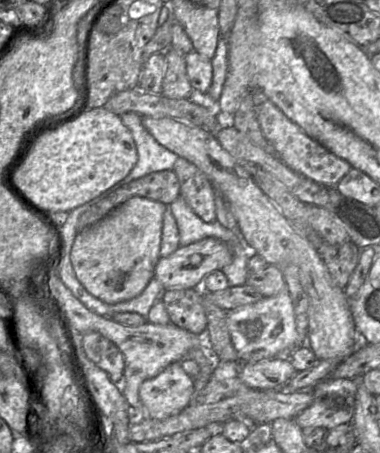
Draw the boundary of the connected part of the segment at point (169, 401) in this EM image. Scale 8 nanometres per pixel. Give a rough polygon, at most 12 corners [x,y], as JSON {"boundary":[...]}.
{"boundary":[[181,362],[142,382],[147,418],[166,419],[195,397]]}

